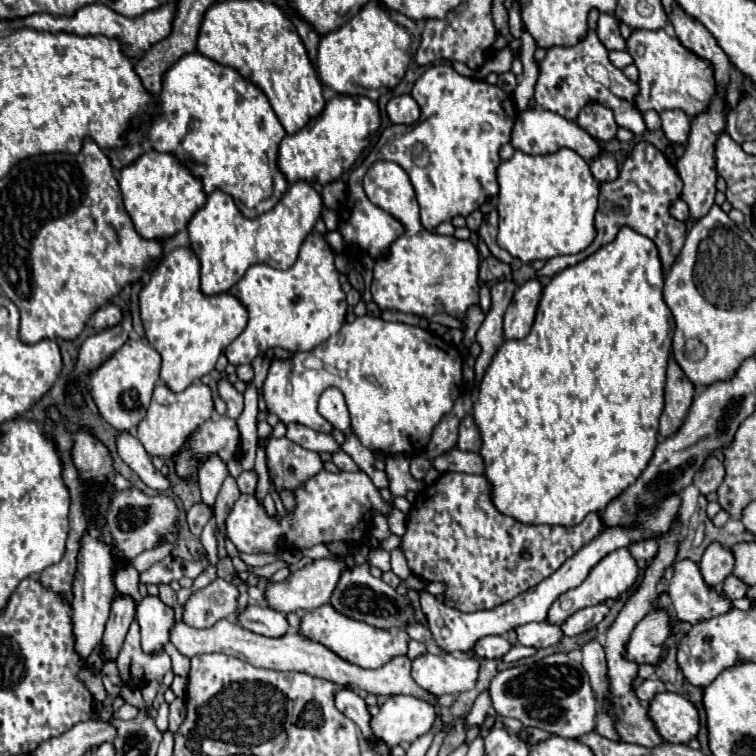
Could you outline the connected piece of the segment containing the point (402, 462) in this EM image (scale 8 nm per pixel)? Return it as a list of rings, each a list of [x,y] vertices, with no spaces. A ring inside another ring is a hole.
[[[405,454],[387,458],[387,476],[393,496],[405,496],[409,490],[419,490],[423,486],[409,474],[409,458]]]

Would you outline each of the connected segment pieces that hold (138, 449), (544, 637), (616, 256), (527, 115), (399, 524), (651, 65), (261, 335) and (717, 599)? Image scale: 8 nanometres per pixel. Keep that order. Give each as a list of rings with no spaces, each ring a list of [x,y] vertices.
[[[125,432],[119,436],[117,440],[117,450],[119,450],[119,456],[123,458],[125,464],[129,464],[137,476],[153,490],[157,492],[165,492],[165,490],[171,490],[173,484],[167,476],[163,476],[153,464],[151,464],[151,456],[145,452],[143,444],[137,440],[137,436]]]
[[[539,622],[539,624],[523,624],[523,626],[517,626],[513,630],[517,634],[519,644],[523,644],[523,646],[535,646],[535,648],[553,646],[563,636],[561,634],[561,628],[557,628],[555,624],[545,624],[545,622]]]
[[[623,226],[611,244],[601,246],[583,262],[569,266],[553,276],[553,280],[543,288],[543,298],[539,302],[535,324],[529,336],[525,336],[523,340],[503,340],[489,368],[485,370],[485,376],[479,384],[479,396],[473,404],[473,418],[479,426],[483,442],[479,454],[485,460],[485,476],[491,484],[491,500],[501,514],[533,526],[575,526],[581,524],[581,520],[589,512],[603,512],[611,500],[615,500],[625,488],[629,488],[641,476],[657,446],[657,428],[663,410],[663,386],[667,358],[671,354],[673,330],[675,320],[663,300],[663,272],[657,248],[647,236],[635,232],[629,226]]]
[[[533,108],[523,112],[515,126],[513,126],[513,136],[511,136],[511,144],[525,152],[525,154],[553,154],[559,152],[563,146],[575,150],[581,158],[585,158],[587,162],[591,162],[593,158],[603,154],[603,148],[599,146],[599,142],[595,138],[591,138],[583,128],[579,128],[575,122],[565,120],[563,116],[557,116],[555,112],[547,112],[541,108]]]
[[[394,507],[390,511],[389,516],[390,517],[388,517],[387,520],[390,531],[393,532],[393,534],[401,537],[403,534],[405,534],[407,529],[407,516]]]
[[[637,30],[627,40],[627,52],[633,56],[633,62],[639,68],[637,106],[641,112],[683,110],[689,118],[697,118],[709,110],[713,96],[719,92],[713,64],[689,52],[677,40],[677,36],[671,36],[665,30]]]
[[[319,232],[307,236],[295,266],[289,270],[277,270],[267,264],[255,264],[231,288],[231,292],[249,312],[245,330],[225,350],[227,360],[235,366],[251,364],[269,348],[285,348],[291,352],[313,350],[329,336],[337,334],[345,322],[347,302],[333,264],[333,250]]]
[[[681,560],[675,566],[673,576],[667,582],[667,592],[677,618],[691,626],[733,610],[733,604],[723,590],[707,586],[699,566],[691,560]]]

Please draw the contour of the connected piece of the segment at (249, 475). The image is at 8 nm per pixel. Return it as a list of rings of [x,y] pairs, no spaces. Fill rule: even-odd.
[[[241,472],[241,476],[237,478],[239,490],[243,494],[255,494],[255,484],[257,484],[257,474],[255,472]]]

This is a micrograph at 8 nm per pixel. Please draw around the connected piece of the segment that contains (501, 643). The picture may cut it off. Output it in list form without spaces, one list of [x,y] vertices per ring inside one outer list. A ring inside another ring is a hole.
[[[483,636],[473,646],[471,654],[481,660],[497,660],[497,658],[503,658],[505,652],[509,652],[509,648],[511,644],[503,636]]]

